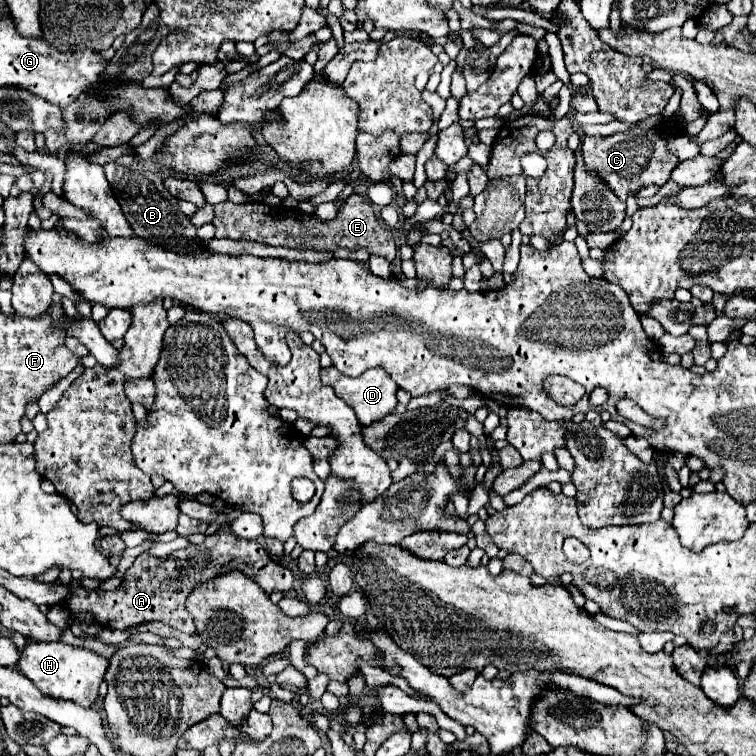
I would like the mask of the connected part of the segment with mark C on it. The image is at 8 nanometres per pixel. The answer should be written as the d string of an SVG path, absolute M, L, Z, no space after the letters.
M660 124L652 130L630 128L626 132L618 132L614 136L606 136L606 138L584 136L580 150L584 154L588 172L600 176L622 202L628 198L628 194L638 192L642 186L668 182L668 176L670 176L672 168L678 164L678 158L674 154L670 154L666 150L666 144L660 140L660 134L664 128L668 128L668 124Z

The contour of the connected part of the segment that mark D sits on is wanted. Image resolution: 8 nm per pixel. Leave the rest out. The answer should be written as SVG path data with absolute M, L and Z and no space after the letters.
M334 366L326 368L320 372L320 380L326 386L332 386L336 396L342 398L358 416L362 426L370 426L376 420L382 420L384 416L388 416L394 408L396 408L396 390L398 386L394 384L394 380L382 370L382 368L370 368L364 374L360 374L358 378L348 378L342 376Z

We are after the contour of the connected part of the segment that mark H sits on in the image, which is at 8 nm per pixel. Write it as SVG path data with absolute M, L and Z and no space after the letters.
M30 638L26 640L26 646L18 660L18 670L28 676L36 684L36 688L40 688L40 692L56 700L72 700L82 708L92 708L96 704L98 686L106 674L106 668L108 660L90 650L66 644L40 644Z

